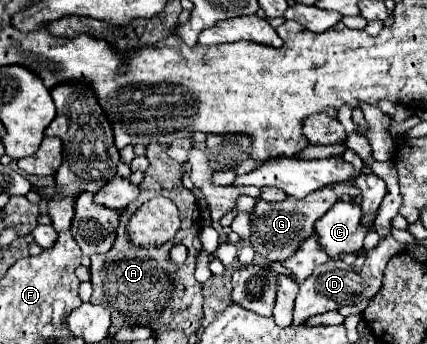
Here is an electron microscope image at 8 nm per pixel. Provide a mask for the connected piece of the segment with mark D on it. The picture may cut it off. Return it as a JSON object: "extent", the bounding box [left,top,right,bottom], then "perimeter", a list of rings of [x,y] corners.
{"extent":[292,237,404,325],"perimeter":[[[384,237],[380,239],[380,243],[364,253],[364,265],[362,267],[354,267],[354,265],[346,265],[344,261],[328,261],[324,265],[318,265],[314,269],[314,273],[300,285],[298,297],[296,297],[296,305],[294,305],[294,321],[292,325],[304,325],[310,317],[318,315],[318,313],[328,313],[328,311],[338,311],[344,305],[356,305],[362,299],[368,299],[372,295],[378,293],[378,289],[382,287],[382,275],[386,269],[386,263],[404,249],[402,243],[398,243],[394,237]]]}

